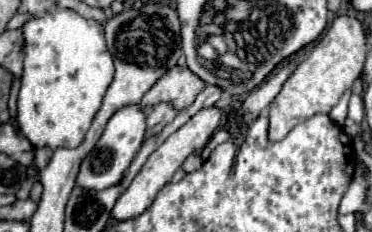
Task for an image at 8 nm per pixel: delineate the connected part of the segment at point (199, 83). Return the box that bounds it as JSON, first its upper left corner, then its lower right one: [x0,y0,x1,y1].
[141,66,205,110]

